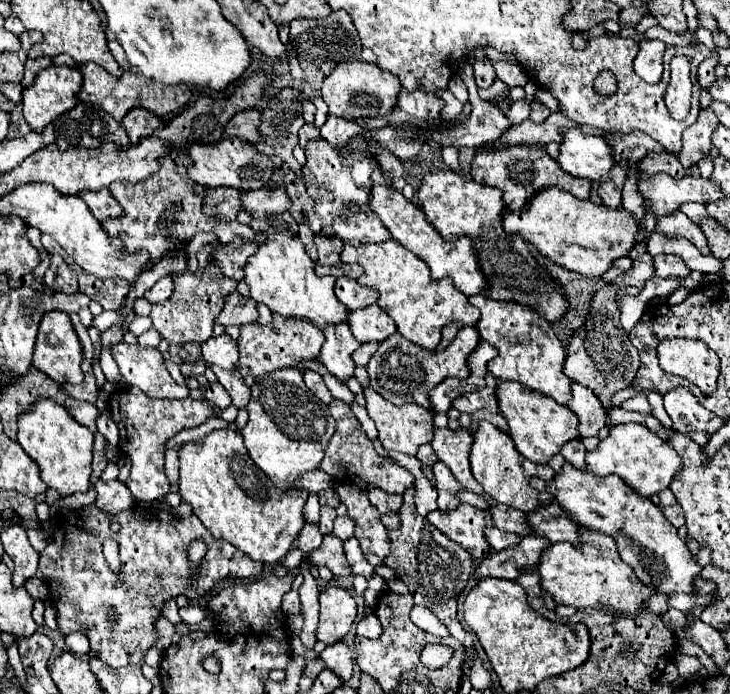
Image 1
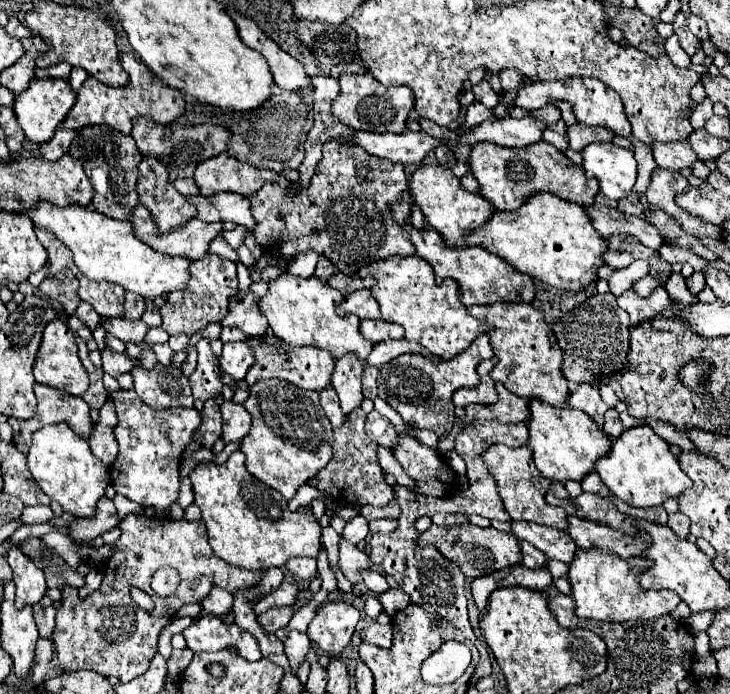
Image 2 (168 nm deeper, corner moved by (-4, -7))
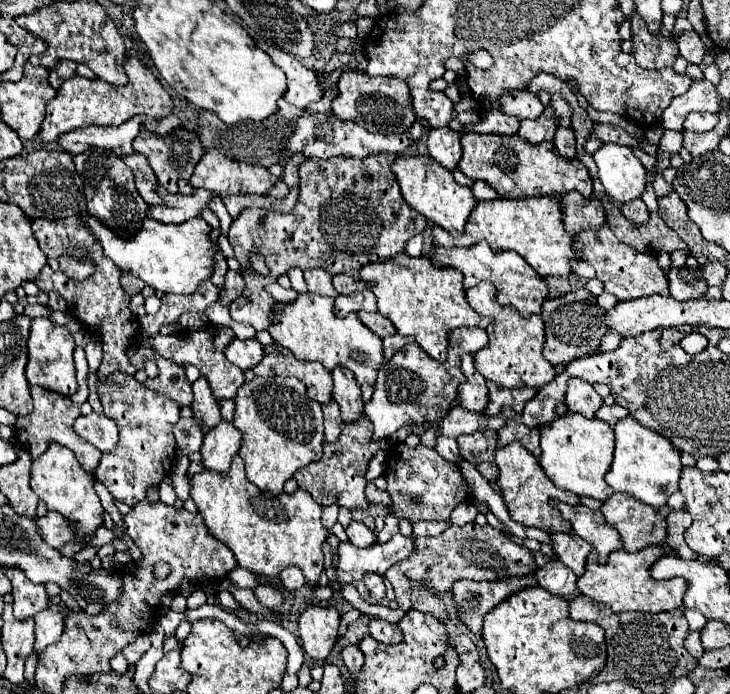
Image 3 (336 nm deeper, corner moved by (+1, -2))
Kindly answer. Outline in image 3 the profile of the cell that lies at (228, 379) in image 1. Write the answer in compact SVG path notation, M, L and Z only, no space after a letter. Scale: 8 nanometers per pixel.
M222 419L204 437L204 445L200 449L204 467L224 473L230 467L230 459L238 453L240 443L242 443L240 429L236 429L232 421Z

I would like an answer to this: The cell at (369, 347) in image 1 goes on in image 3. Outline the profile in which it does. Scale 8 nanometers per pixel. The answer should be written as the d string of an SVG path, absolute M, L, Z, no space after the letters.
M390 335L390 337L384 337L384 359L388 361L396 351L400 351L402 347L406 347L408 343L414 343L414 339L410 337L402 337L402 335Z

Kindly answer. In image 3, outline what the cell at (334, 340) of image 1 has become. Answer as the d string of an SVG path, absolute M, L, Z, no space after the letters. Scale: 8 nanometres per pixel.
M334 367L332 377L334 377L332 399L340 405L342 421L358 419L364 407L364 401L360 397L360 383L354 379L354 375L346 367Z

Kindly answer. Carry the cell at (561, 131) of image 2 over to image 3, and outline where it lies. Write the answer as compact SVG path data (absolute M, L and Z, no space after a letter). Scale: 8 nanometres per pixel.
M558 127L554 133L554 147L556 151L566 157L566 159L574 159L576 157L576 141L574 141L574 131L566 129L566 127Z

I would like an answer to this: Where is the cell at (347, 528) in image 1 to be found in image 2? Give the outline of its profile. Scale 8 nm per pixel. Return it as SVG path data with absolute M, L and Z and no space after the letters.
M355 516L353 520L349 520L345 524L345 532L343 532L343 538L349 540L351 544L357 544L361 540L365 540L369 534L369 528L367 528L367 520L363 516Z

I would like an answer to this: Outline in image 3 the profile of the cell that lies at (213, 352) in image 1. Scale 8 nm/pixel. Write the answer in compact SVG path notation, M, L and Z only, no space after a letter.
M234 339L226 345L224 355L230 363L234 363L240 369L252 369L256 363L262 361L262 345L256 339Z

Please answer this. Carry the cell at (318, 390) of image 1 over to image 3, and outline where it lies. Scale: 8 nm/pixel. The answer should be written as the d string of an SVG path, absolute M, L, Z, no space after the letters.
M334 399L324 403L322 405L322 413L324 413L324 435L326 435L324 441L338 439L338 435L342 431L342 419L340 419L338 403L334 403Z

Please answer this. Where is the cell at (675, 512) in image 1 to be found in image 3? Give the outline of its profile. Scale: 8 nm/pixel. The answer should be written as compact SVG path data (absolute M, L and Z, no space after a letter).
M672 511L668 517L668 537L666 537L666 545L672 547L674 551L678 551L680 557L686 559L696 559L696 553L690 553L690 547L684 541L684 531L692 525L692 517L686 511Z

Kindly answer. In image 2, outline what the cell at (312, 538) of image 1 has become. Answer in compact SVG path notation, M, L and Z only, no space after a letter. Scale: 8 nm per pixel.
M291 558L285 568L299 580L311 580L317 574L317 564L313 558Z

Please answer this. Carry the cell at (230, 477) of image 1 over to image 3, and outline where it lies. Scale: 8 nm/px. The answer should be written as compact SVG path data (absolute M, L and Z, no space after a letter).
M236 455L226 473L208 469L196 473L190 479L190 497L198 505L198 513L204 517L210 535L220 539L234 553L242 569L264 577L276 577L284 567L296 565L304 571L312 587L318 585L318 577L324 569L320 547L328 537L328 529L320 521L322 507L308 491L296 489L294 495L264 491L262 501L262 491L246 479L244 463Z

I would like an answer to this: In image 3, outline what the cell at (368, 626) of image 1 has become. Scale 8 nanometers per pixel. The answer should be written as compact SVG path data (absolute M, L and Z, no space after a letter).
M374 617L374 619L370 621L368 629L370 629L370 635L372 635L376 641L384 643L384 645L394 645L394 643L400 643L400 641L402 641L402 631L400 631L400 627L394 625L394 623L388 623L388 621L384 621L384 619Z

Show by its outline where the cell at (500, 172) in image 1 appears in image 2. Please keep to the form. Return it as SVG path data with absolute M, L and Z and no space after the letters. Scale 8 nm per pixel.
M543 140L527 148L499 148L499 144L475 144L469 156L469 168L481 186L479 194L487 198L497 210L507 212L519 210L519 206L523 206L537 192L551 192L579 206L591 206L599 192L597 180L587 180L581 166L575 166L563 152Z

